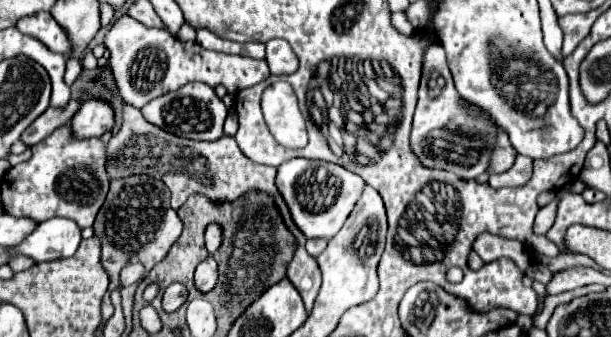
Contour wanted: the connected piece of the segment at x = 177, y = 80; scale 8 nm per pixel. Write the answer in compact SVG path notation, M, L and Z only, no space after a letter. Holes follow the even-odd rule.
M120 16L104 36L104 46L112 52L112 72L120 88L120 96L134 108L146 106L150 100L174 92L190 82L204 82L212 88L224 86L230 94L254 86L268 78L266 60L246 56L228 56L208 52L198 42L180 42L162 28L146 28L130 16ZM136 62L136 68L132 68Z

